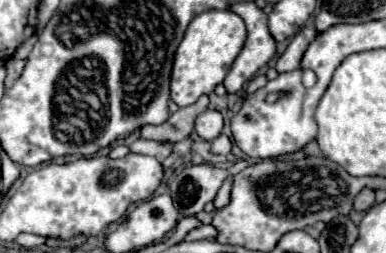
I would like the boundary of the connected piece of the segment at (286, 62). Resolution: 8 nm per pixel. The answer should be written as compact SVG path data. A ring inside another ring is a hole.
M307 25L303 27L293 39L291 43L287 45L285 53L277 59L277 73L285 73L285 71L295 71L301 67L301 59L303 59L303 53L305 49L309 47L309 43L317 37L317 29L313 25Z

